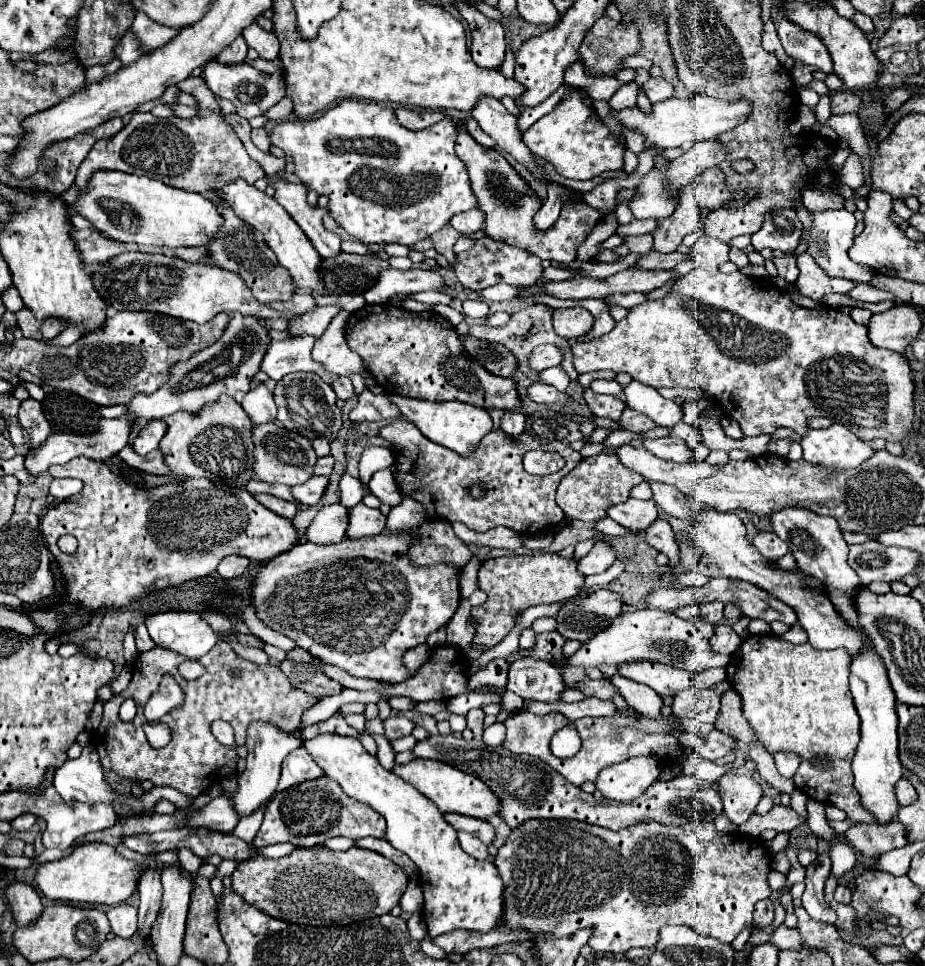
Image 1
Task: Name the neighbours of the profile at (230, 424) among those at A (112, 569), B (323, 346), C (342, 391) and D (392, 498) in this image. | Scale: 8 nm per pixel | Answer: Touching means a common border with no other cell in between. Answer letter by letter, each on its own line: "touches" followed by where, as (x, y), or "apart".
A: touches (214, 481)
B: apart
C: apart
D: apart

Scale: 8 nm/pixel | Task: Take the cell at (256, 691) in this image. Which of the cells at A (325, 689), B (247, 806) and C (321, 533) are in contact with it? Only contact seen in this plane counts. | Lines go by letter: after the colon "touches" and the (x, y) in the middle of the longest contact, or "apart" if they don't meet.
A: touches (294, 686)
B: touches (268, 722)
C: apart

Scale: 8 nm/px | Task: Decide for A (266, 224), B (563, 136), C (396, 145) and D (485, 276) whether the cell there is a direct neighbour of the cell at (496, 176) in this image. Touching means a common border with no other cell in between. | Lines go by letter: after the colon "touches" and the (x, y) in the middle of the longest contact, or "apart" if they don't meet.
A: apart
B: apart
C: touches (465, 166)
D: touches (515, 246)

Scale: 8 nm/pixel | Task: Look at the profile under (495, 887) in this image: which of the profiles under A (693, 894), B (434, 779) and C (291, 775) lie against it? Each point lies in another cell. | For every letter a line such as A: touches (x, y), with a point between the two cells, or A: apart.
A: touches (502, 909)
B: touches (419, 791)
C: touches (313, 759)

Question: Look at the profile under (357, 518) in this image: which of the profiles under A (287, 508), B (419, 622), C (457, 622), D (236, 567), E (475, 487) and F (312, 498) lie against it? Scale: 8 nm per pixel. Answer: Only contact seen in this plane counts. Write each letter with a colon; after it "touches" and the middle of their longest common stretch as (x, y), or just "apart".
A: apart
B: touches (365, 536)
C: apart
D: apart
E: apart
F: apart

